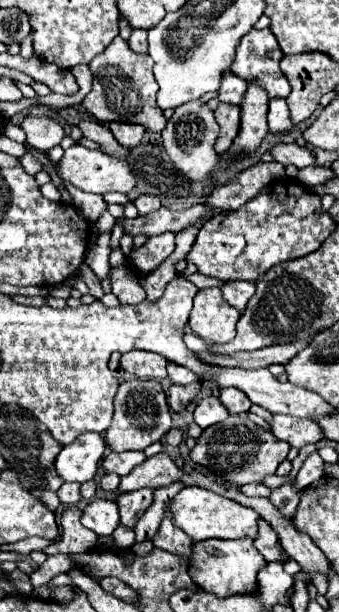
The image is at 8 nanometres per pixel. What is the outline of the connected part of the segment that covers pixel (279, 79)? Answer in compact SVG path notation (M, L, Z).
M270 28L252 30L240 40L236 60L232 62L230 70L244 80L256 80L270 98L286 98L290 94L290 84L280 70L282 56L284 54L280 52Z

